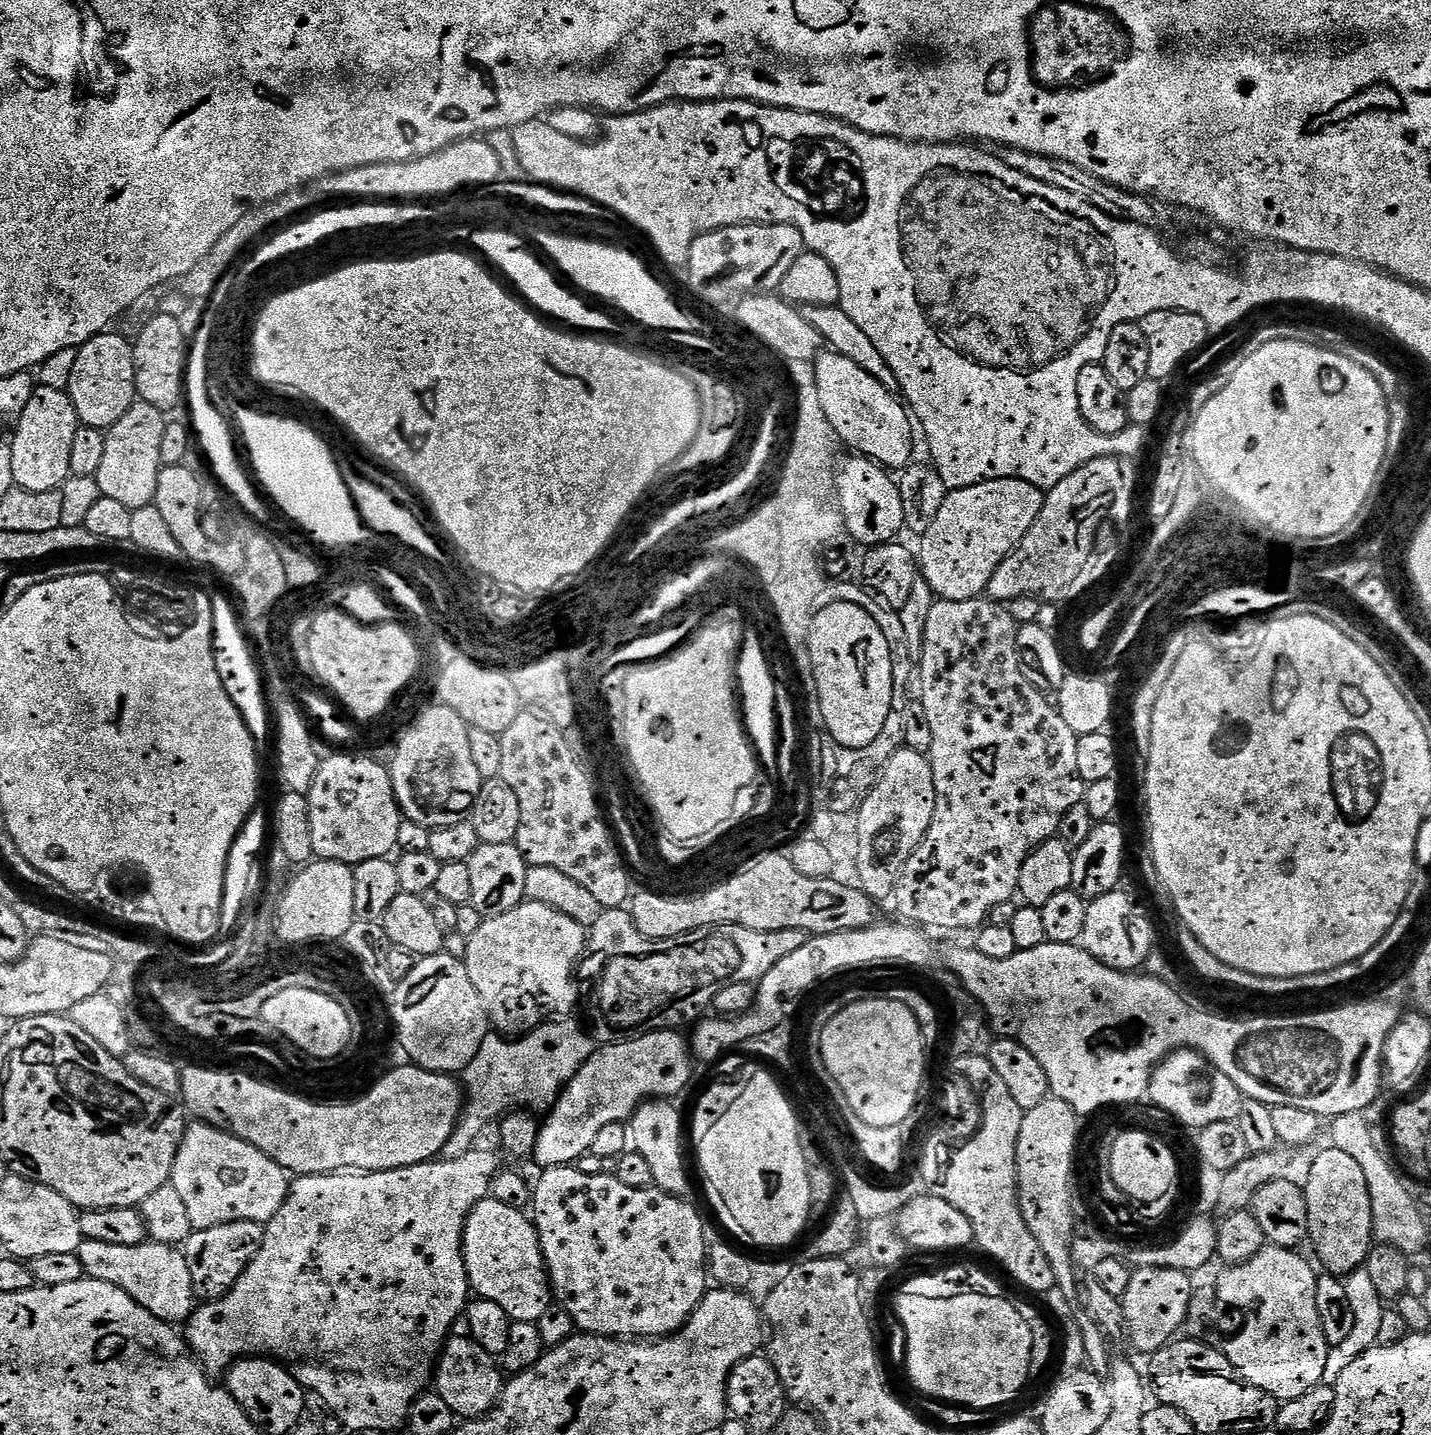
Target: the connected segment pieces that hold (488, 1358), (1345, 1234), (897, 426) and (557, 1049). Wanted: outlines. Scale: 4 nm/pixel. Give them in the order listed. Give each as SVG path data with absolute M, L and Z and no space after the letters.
M453 1335L444 1345L434 1372L434 1391L446 1406L450 1406L450 1410L456 1412L457 1417L483 1418L499 1404L506 1376L497 1357L489 1354L477 1340L464 1336Z
M1331 1146L1325 1148L1325 1152L1320 1152L1313 1158L1312 1165L1308 1168L1308 1181L1303 1181L1302 1184L1308 1207L1308 1234L1310 1244L1316 1247L1315 1259L1318 1264L1320 1259L1319 1267L1324 1267L1325 1273L1347 1278L1365 1267L1368 1254L1374 1247L1372 1189L1368 1186L1368 1176L1362 1174L1362 1166L1358 1166L1358 1162L1350 1158L1350 1154Z
M824 350L816 357L814 365L822 407L839 439L885 469L907 468L913 459L913 421L909 409L893 393L887 392L873 376L866 374L866 370L862 370L858 363L844 357L841 352Z
M560 1018L555 1022L547 1022L519 1038L505 1038L499 1034L490 1034L478 1046L478 1054L474 1054L474 1062L470 1062L462 1073L462 1084L466 1089L466 1107L460 1117L460 1123L446 1142L443 1155L447 1158L458 1158L462 1154L473 1151L477 1147L476 1139L487 1130L488 1124L495 1125L505 1114L516 1110L531 1110L536 1114L547 1113L556 1105L556 1100L565 1086L582 1070L582 1066L592 1056L594 1043L575 1024L572 1018Z

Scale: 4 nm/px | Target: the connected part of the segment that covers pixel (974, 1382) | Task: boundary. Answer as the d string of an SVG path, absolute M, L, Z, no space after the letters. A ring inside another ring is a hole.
M966 1296L942 1301L904 1298L902 1304L894 1304L894 1312L900 1315L908 1335L908 1376L918 1391L968 1408L1000 1408L1027 1386L1028 1372L1033 1371L1032 1331L1027 1315L1020 1308L1012 1311L1000 1300Z

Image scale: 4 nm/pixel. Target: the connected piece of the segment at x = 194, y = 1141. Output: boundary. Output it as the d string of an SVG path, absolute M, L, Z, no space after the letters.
M192 1122L184 1129L170 1183L181 1196L193 1229L210 1230L210 1226L243 1220L267 1225L286 1202L290 1176L250 1142L213 1124Z

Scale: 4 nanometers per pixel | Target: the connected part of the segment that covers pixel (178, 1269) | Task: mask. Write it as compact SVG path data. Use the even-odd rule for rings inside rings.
M81 1239L79 1254L87 1279L110 1282L110 1286L126 1290L138 1306L150 1310L150 1314L158 1319L180 1326L192 1317L198 1301L194 1294L194 1282L190 1282L190 1269L179 1247L151 1242L138 1246L110 1246L110 1242Z

